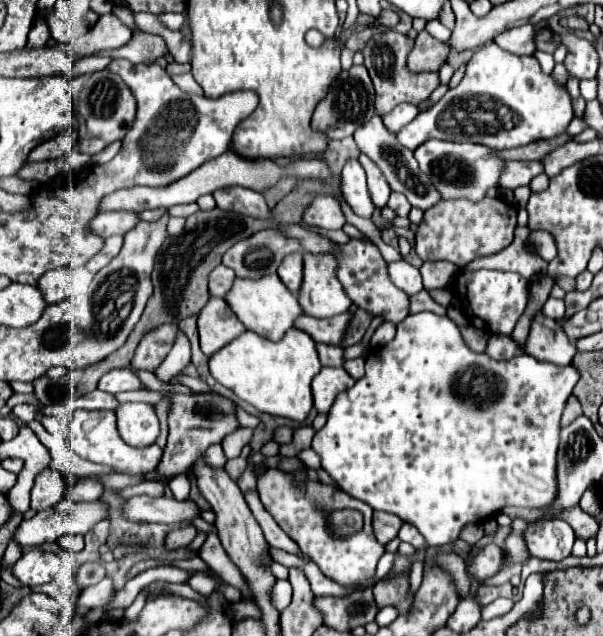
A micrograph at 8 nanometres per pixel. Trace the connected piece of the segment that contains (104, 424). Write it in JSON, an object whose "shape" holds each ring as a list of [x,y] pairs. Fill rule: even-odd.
{"shape":[[[76,410],[72,424],[70,424],[70,432],[68,432],[68,446],[86,460],[98,462],[98,464],[108,464],[124,474],[146,474],[150,470],[156,470],[158,462],[162,460],[162,448],[158,448],[156,444],[148,446],[148,448],[132,448],[126,446],[126,442],[120,438],[118,430],[116,430],[116,414],[114,412],[88,412],[88,410]]]}

